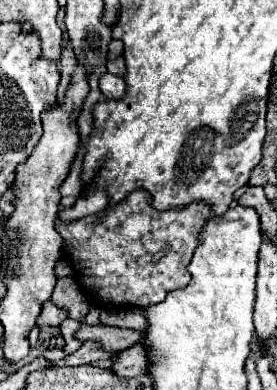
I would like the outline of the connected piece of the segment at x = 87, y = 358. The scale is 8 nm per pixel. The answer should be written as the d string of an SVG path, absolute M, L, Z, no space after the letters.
M86 342L84 346L80 346L78 352L70 354L64 360L56 360L56 362L50 362L50 364L54 364L54 366L82 366L82 364L90 364L94 360L108 360L110 356L114 356L114 354L100 350L100 346L96 346L94 342L92 344Z

